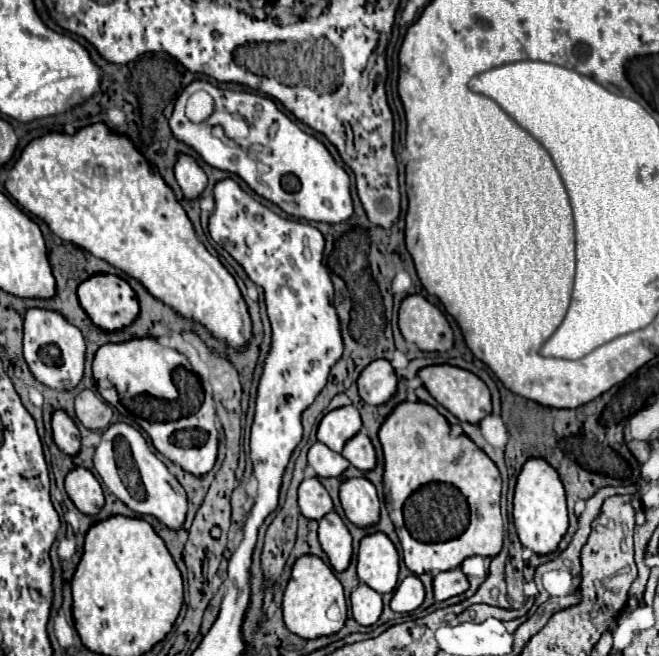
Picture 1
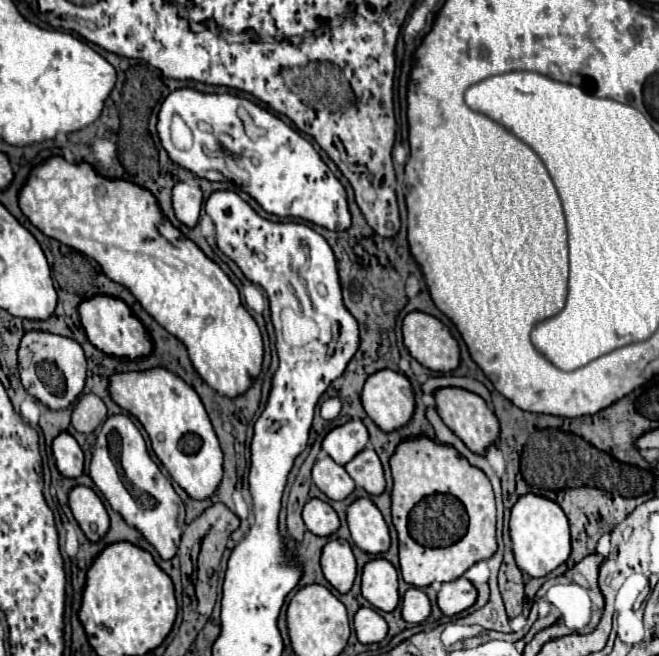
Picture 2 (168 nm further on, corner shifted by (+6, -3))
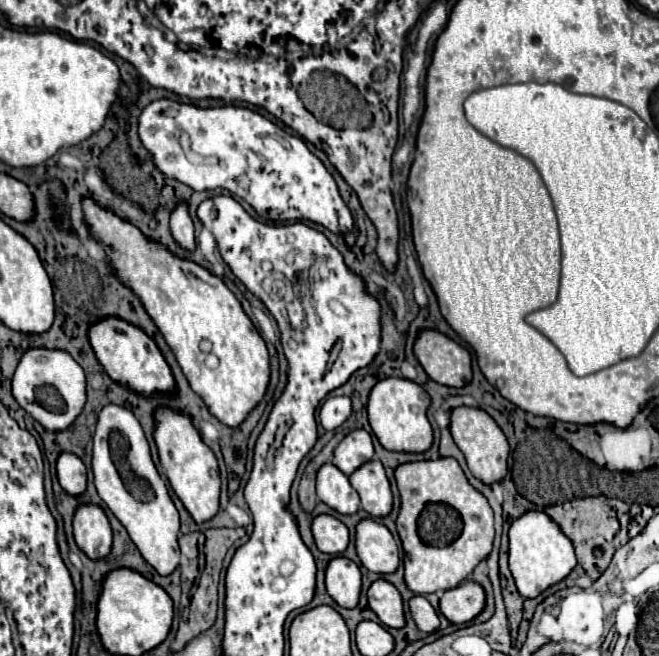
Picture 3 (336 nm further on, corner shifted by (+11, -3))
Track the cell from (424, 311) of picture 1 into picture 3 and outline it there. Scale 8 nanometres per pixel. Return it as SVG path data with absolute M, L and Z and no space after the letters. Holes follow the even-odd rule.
M419 330L413 354L427 376L439 384L463 386L471 380L471 356L449 336L437 330Z

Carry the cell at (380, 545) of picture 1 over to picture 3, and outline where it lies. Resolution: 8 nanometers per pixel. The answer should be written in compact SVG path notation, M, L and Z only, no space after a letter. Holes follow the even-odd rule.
M375 580L367 590L367 602L369 608L379 616L379 620L389 628L401 628L405 624L403 616L403 600L397 592L397 588L385 580Z

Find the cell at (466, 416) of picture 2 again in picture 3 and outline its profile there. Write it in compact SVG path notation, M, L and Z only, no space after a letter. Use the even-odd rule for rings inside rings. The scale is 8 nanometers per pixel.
M457 406L451 410L451 424L449 424L451 436L459 450L467 458L467 466L473 472L473 476L481 478L483 482L491 484L497 480L503 480L507 474L507 456L509 456L509 444L503 434L503 430L497 426L497 422L481 408L473 406Z

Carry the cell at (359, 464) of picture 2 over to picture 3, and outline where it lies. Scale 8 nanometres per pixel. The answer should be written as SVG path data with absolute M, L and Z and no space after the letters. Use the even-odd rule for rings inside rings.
M369 460L349 476L351 486L359 492L361 506L375 518L387 516L391 512L393 494L389 480L385 476L383 464L379 460Z

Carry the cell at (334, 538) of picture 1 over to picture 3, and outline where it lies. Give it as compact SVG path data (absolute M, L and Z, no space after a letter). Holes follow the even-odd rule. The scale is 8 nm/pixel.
M345 556L329 560L325 570L325 586L329 596L343 608L353 608L359 602L361 572L355 562Z

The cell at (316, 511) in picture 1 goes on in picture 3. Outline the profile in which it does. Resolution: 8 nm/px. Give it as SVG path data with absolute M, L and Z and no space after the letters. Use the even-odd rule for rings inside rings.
M329 514L315 516L311 522L311 532L321 552L341 554L347 548L347 542L349 542L347 526Z

